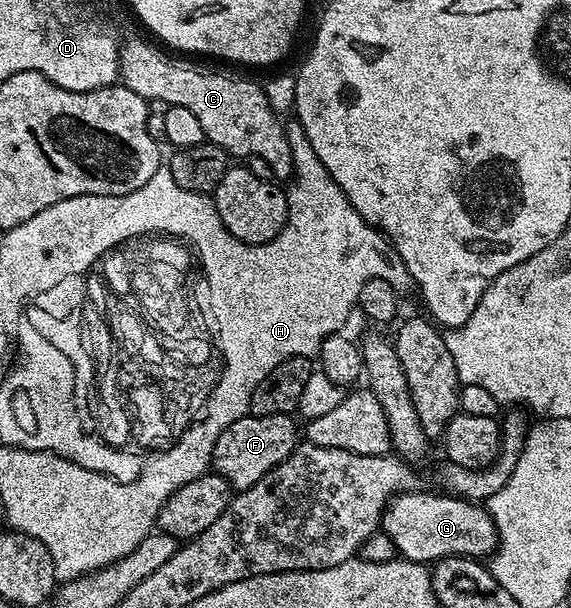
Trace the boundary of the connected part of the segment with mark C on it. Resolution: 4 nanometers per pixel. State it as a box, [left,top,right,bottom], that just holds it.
[119,41,293,183]

